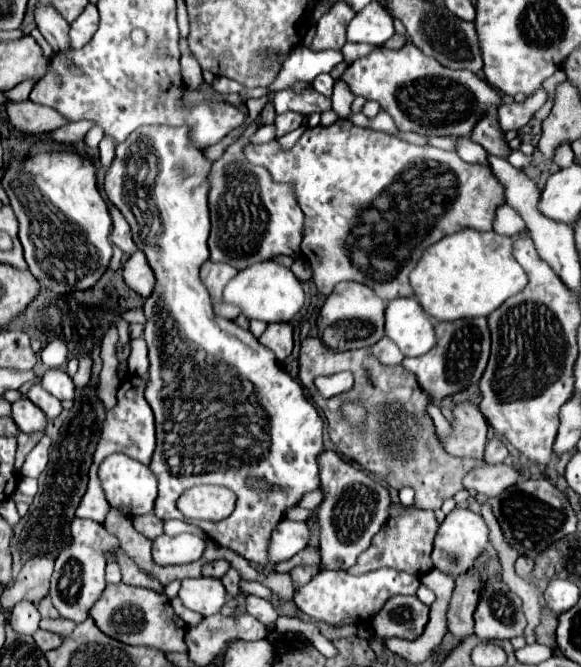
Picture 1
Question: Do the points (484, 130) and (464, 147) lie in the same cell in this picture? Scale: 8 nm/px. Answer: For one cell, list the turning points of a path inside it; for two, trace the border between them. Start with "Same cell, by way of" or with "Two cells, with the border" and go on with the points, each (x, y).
Two cells, with the border (470, 137), (473, 142), (476, 142), (477, 144), (483, 146), (483, 148), (488, 152), (488, 154)

